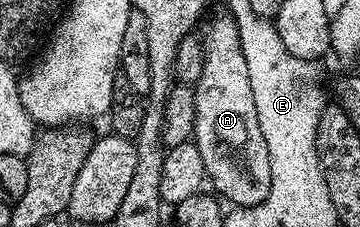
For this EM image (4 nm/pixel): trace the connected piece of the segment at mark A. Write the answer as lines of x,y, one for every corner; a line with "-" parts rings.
225,17
219,18
210,27
209,34
206,32
203,37
203,75
195,86
195,142
202,153
208,184
213,184
212,188
226,202
229,200
234,206
252,208
268,199
268,192
271,191
271,159
267,139
263,139
263,131
259,131
259,115
255,115
255,95
251,95
251,79
247,59
243,59
237,38
237,22

